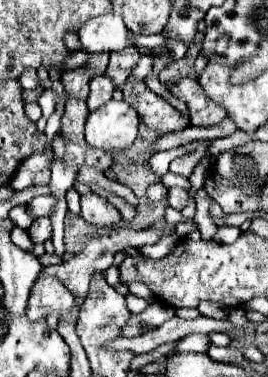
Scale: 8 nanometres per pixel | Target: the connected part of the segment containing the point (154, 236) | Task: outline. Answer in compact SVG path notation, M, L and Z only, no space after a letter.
M162 219L148 229L138 231L131 228L120 228L111 233L105 233L105 235L101 237L93 237L93 239L85 245L85 249L83 249L81 253L73 255L67 263L59 263L59 265L49 265L49 267L45 267L43 273L49 273L49 275L61 279L61 283L65 283L65 287L67 287L75 297L83 299L85 293L87 293L87 289L89 289L91 273L101 273L107 270L113 264L115 254L121 251L121 249L153 245L158 242L168 230L165 220Z

